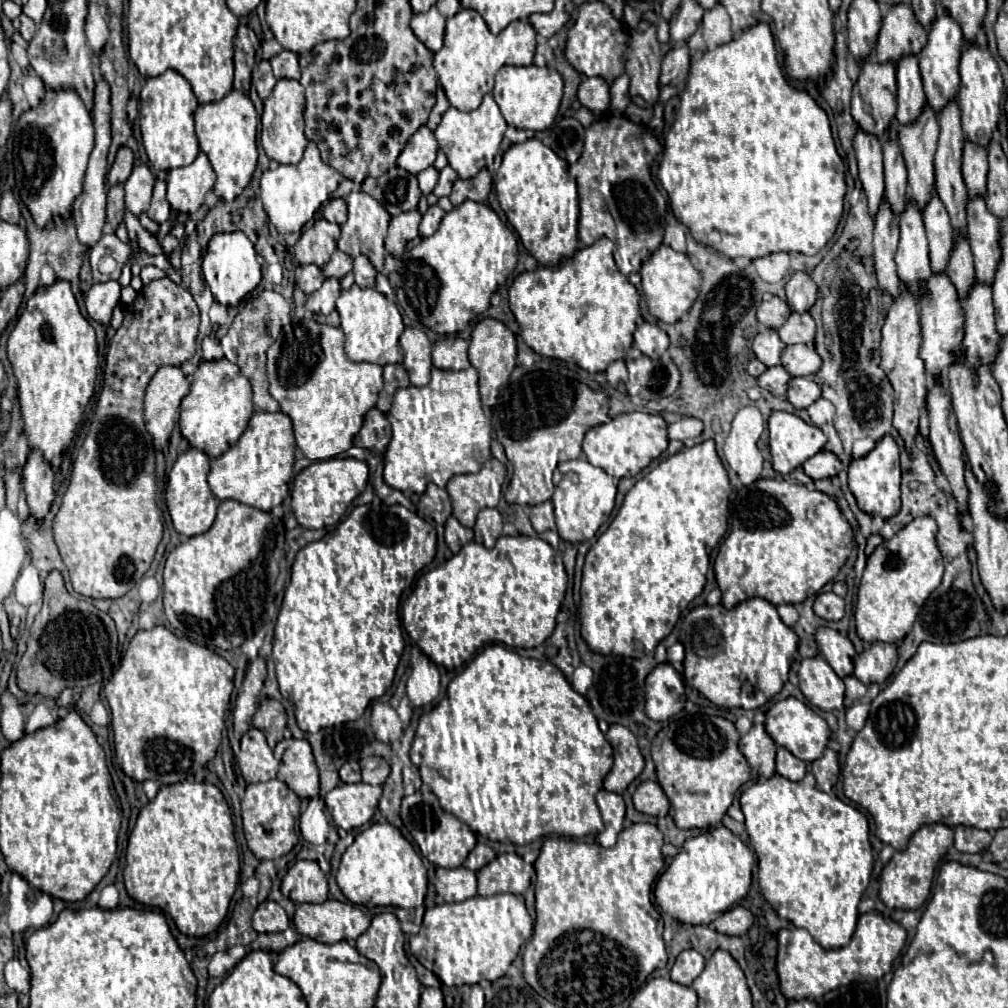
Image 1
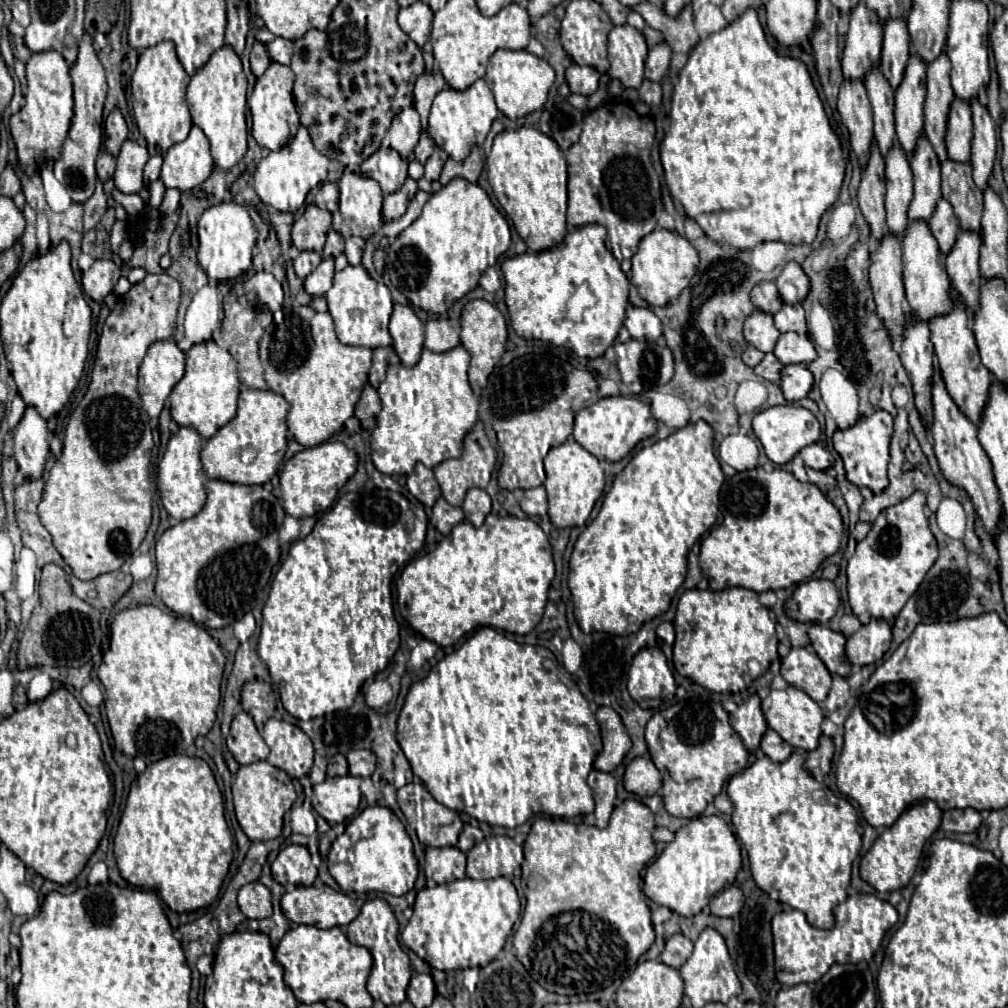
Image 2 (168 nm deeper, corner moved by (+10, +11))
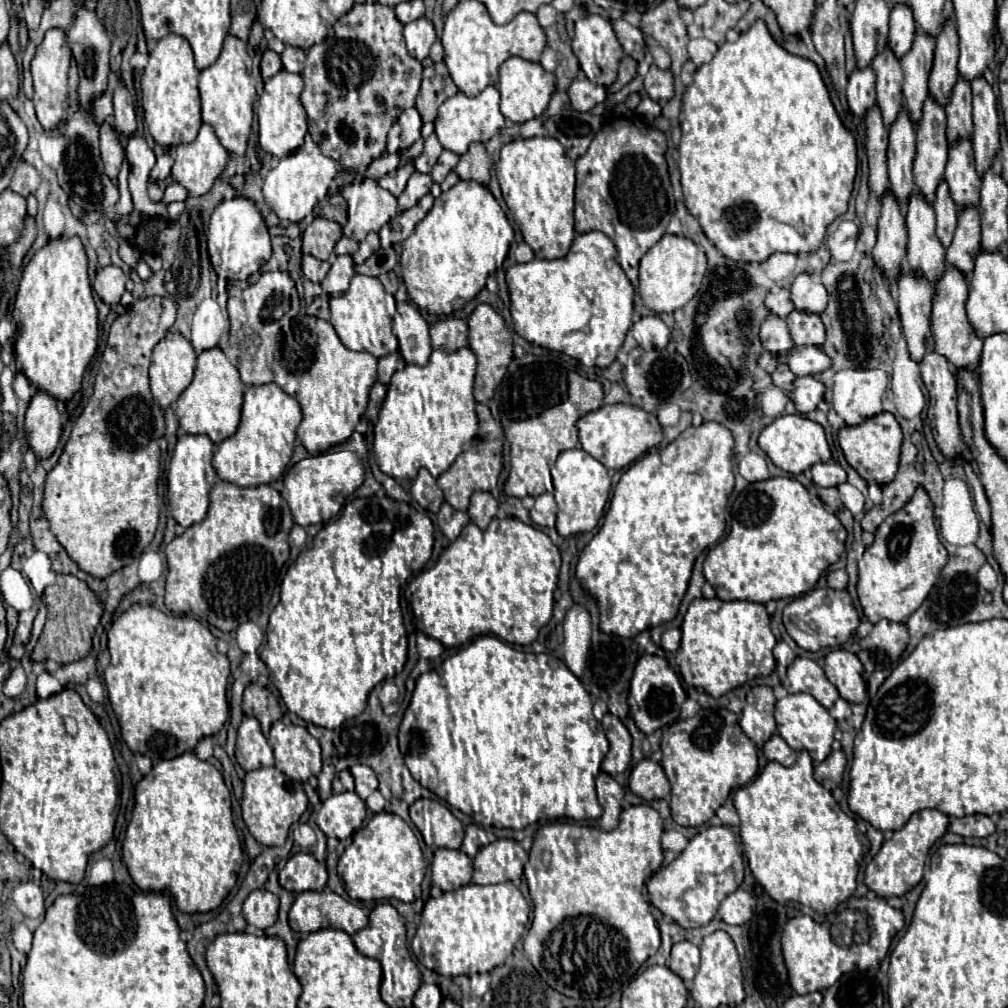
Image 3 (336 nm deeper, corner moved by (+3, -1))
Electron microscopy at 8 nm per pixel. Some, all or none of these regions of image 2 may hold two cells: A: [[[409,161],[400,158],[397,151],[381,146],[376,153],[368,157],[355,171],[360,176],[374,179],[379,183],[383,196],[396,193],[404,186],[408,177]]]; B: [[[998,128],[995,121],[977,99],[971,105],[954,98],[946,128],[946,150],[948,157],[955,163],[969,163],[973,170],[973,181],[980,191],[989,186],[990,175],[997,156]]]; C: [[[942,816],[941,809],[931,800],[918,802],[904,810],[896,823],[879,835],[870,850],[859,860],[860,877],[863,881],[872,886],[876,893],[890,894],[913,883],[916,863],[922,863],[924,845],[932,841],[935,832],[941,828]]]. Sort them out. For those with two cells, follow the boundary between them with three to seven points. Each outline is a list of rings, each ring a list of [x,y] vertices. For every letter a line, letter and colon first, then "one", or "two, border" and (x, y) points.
A: one
B: two, border (969, 105), (973, 134), (970, 148), (971, 163)
C: one

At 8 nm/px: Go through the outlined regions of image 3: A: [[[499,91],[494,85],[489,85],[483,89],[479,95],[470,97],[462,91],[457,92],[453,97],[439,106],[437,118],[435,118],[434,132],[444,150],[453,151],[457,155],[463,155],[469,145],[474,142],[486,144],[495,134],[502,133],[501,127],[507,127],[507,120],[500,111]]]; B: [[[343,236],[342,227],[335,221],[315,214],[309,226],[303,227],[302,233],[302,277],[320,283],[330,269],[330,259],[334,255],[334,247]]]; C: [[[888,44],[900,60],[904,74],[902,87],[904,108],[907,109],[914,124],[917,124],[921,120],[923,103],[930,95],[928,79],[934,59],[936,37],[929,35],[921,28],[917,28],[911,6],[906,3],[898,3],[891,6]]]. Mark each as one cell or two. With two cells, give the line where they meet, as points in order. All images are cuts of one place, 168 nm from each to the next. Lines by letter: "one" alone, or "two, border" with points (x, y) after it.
A: one
B: two, border (303, 254), (310, 254), (323, 260), (329, 260)
C: two, border (917, 28), (910, 47), (900, 59)

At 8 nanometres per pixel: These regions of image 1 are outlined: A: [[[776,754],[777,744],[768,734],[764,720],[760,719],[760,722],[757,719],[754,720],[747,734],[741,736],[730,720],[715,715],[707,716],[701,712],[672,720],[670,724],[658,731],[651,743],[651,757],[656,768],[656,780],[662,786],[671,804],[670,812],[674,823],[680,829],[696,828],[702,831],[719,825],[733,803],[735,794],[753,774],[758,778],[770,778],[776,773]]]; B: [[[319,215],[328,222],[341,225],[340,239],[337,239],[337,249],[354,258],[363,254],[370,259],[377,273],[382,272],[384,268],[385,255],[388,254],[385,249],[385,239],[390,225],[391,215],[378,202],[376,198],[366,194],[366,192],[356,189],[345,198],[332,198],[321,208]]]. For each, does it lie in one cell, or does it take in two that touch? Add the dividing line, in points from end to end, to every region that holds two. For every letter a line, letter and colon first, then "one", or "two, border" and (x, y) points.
A: two, border (741, 736), (738, 741), (738, 749), (745, 758), (752, 774)
B: two, border (345, 199), (347, 217), (340, 224)

